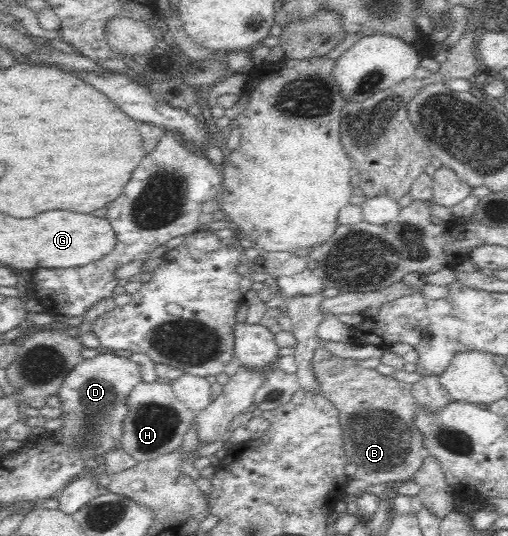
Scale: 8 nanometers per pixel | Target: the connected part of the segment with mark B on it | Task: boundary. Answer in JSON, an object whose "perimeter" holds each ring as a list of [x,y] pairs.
{"perimeter":[[[323,346],[316,349],[312,366],[325,397],[338,409],[344,453],[348,457],[348,463],[356,466],[355,474],[345,492],[350,497],[357,497],[367,489],[374,489],[377,484],[412,481],[425,457],[422,453],[423,434],[414,422],[418,405],[413,397],[412,385],[400,382],[392,375],[384,375],[376,369],[362,367],[357,356],[345,358],[341,355],[332,355]]]}

